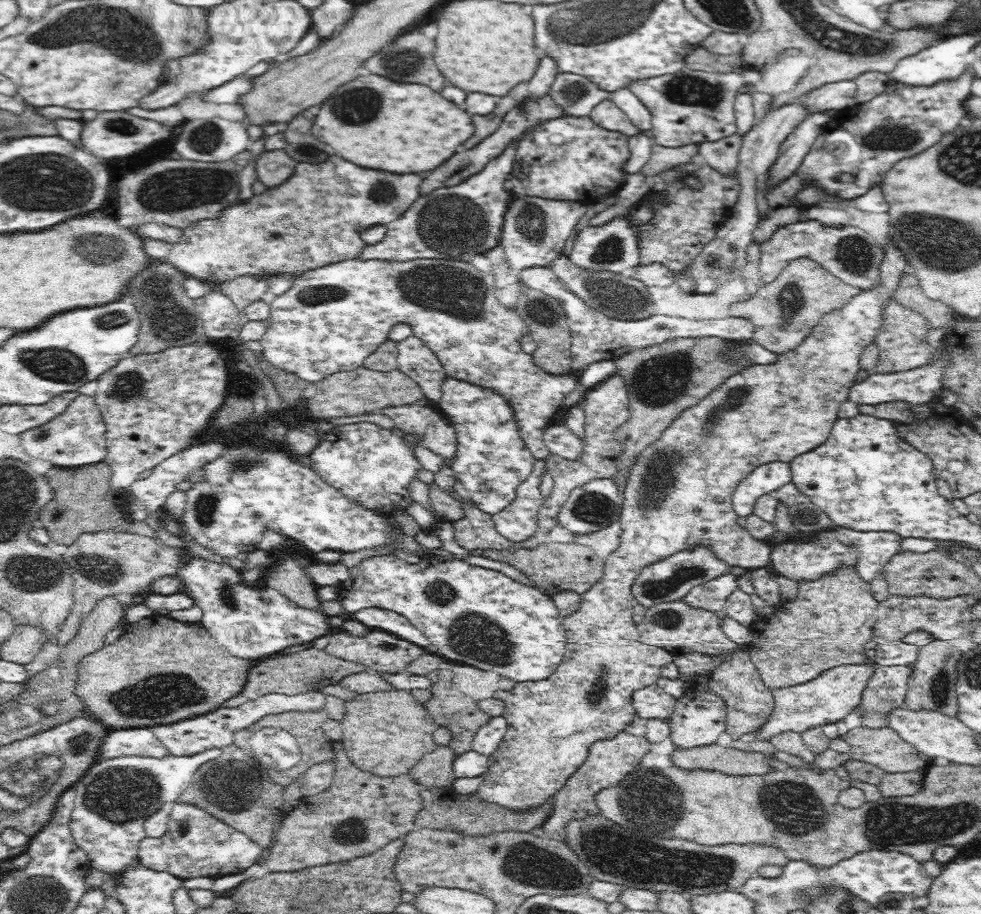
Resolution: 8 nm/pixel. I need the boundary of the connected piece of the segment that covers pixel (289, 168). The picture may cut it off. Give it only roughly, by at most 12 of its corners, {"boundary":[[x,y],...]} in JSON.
{"boundary":[[283,149],[264,150],[255,170],[266,188],[282,184],[296,168]]}

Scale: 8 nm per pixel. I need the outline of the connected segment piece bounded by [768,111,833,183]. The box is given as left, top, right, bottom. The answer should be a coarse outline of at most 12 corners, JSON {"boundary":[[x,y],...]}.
{"boundary":[[816,111],[782,142],[768,183],[795,172],[832,114]]}

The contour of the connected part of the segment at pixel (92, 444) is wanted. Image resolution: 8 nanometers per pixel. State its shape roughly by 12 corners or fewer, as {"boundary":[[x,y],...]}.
{"boundary":[[94,396],[20,434],[34,458],[54,466],[96,464],[105,423]]}

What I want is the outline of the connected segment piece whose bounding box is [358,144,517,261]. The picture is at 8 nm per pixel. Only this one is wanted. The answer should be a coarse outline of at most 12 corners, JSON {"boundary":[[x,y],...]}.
{"boundary":[[512,152],[420,195],[360,260],[469,261],[499,245]]}

